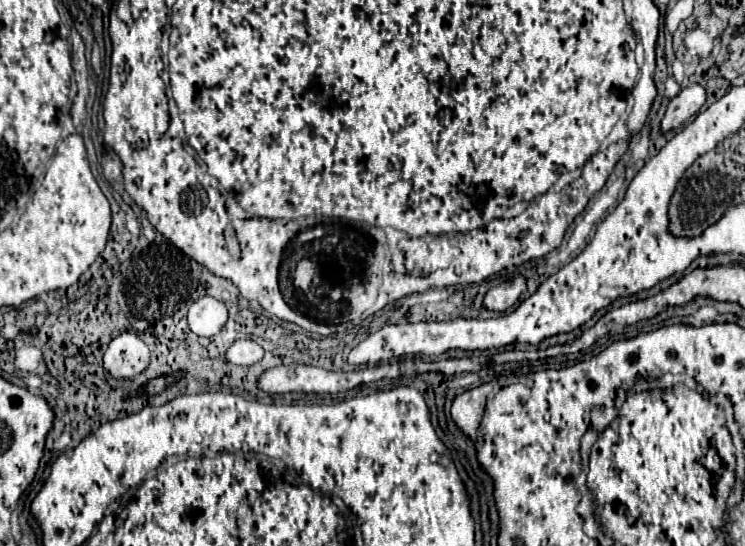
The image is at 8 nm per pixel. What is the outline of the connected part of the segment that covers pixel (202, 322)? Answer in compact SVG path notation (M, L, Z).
M206 295L194 301L188 311L188 325L200 337L214 337L228 319L228 309L222 301Z

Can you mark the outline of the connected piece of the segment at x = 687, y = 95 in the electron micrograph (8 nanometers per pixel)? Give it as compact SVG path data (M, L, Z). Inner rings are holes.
M690 85L686 89L682 89L668 105L666 115L660 123L662 133L672 131L674 127L684 125L694 113L700 111L700 107L706 103L706 91L700 85Z

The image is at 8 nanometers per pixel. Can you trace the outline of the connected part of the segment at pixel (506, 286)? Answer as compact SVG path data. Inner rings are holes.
M514 277L498 287L492 287L484 297L484 305L490 311L506 311L520 299L524 291L526 291L526 277Z

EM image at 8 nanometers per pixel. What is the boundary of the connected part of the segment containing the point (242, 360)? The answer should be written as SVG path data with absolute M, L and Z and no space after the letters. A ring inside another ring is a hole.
M252 339L234 341L226 351L226 359L234 365L254 365L256 361L262 359L262 355L264 355L264 349Z

